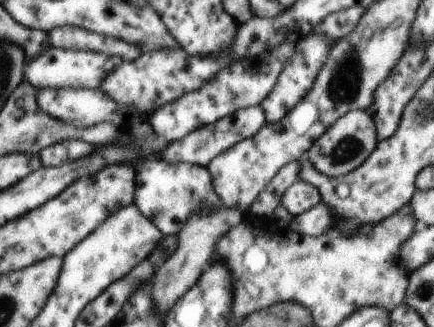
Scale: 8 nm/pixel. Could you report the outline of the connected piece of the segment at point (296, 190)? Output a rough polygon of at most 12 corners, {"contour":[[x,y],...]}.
{"contour":[[297,179],[279,203],[298,216],[321,203],[320,191]]}

